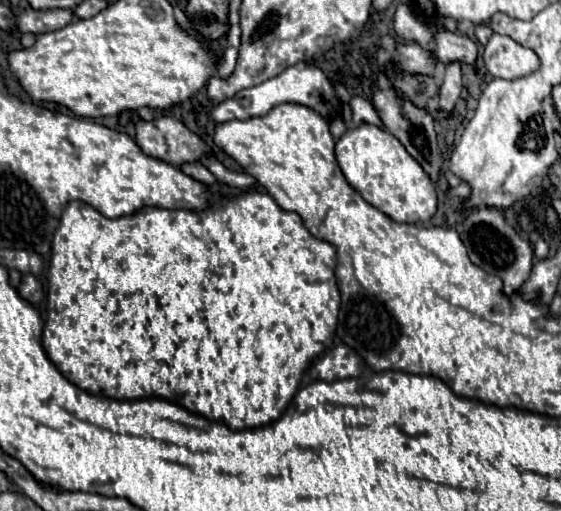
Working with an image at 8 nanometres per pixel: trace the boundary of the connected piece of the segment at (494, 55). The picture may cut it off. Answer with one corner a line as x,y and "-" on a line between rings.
493,33
491,39
487,41
483,49
483,61
487,71
493,77
501,77
501,79
525,77
539,67
539,59
531,49
499,33

